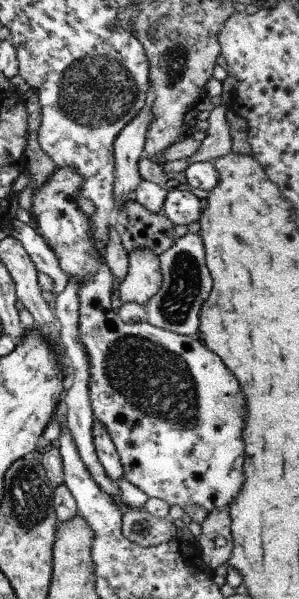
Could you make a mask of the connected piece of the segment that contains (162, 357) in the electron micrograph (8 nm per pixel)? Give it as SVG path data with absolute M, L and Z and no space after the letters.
M74 167L55 168L52 174L40 185L32 191L32 217L34 217L34 228L36 232L44 239L44 242L52 249L56 255L60 268L68 278L82 277L80 288L80 304L79 304L79 323L78 330L80 333L81 343L84 343L85 351L88 353L90 367L89 397L93 410L94 419L98 419L109 432L112 442L115 444L117 455L120 457L123 477L137 486L149 498L163 500L168 506L180 506L185 509L189 505L205 508L208 514L212 511L230 510L231 502L240 494L243 487L244 476L244 442L242 442L242 430L244 430L244 422L246 422L246 398L242 394L242 404L240 404L240 386L238 380L234 378L232 371L225 366L224 361L214 352L205 347L197 338L188 335L181 335L152 326L148 321L139 321L137 323L126 323L118 316L118 313L112 311L110 305L110 294L112 294L112 286L114 286L114 274L110 271L108 264L100 251L95 247L93 239L92 223L89 216L80 211L77 199L80 197L80 187L84 184L84 177Z

